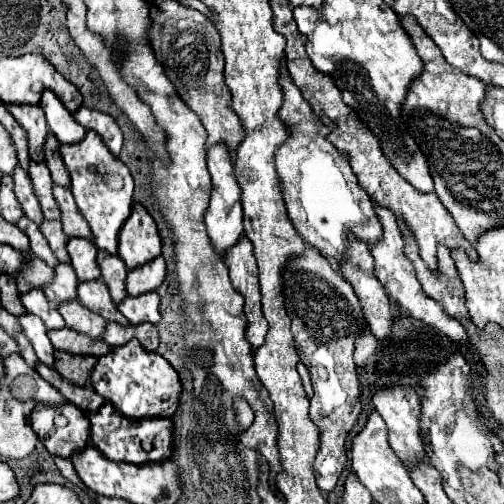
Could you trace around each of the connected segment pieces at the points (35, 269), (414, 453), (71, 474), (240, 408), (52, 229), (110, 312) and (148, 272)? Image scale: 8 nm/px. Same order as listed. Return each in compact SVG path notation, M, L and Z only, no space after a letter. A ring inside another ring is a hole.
M26 253L26 257L28 257L28 267L22 271L22 275L16 277L20 293L28 293L34 287L42 289L54 279L54 269L50 265L36 259L32 253Z
M410 387L382 389L382 391L374 393L372 401L376 405L376 411L382 415L382 419L388 425L388 441L390 441L390 447L394 449L394 453L398 455L398 459L410 467L428 461L424 443L422 443L422 427L420 427L422 403L420 403L420 397L414 393L414 389L410 389Z
M56 457L56 465L58 465L60 473L62 473L68 481L72 481L74 485L78 485L80 489L86 489L86 487L84 487L84 483L80 481L80 477L76 475L76 469L74 469L74 465L72 465L72 461L70 461L70 459L60 459L60 457Z
M236 399L234 407L236 407L236 411L238 411L236 419L238 419L240 427L242 427L242 429L250 427L250 423L252 423L252 419L254 419L254 413L252 413L252 409L248 409L248 403L244 403L242 399Z
M44 221L44 223L40 225L40 231L42 231L44 237L48 239L48 243L50 243L54 255L58 257L58 261L60 261L60 263L70 263L70 255L68 255L68 251L66 251L66 245L68 245L70 237L64 235L64 231L62 231L62 227L60 227L60 221Z
M102 279L86 281L78 285L78 301L90 311L102 315L106 321L114 321L120 325L128 325L130 321L118 311L116 303L110 297L110 291Z
M156 257L152 263L146 263L144 267L136 267L134 271L128 271L126 279L126 291L128 295L136 297L142 293L156 291L166 277L166 265L162 257Z

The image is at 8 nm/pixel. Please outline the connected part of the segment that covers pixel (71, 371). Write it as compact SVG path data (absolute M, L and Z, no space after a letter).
M56 351L56 363L54 369L60 371L60 375L64 379L68 379L70 383L78 383L78 385L88 385L90 381L90 373L96 365L96 357L88 357L88 355L68 355L64 351Z

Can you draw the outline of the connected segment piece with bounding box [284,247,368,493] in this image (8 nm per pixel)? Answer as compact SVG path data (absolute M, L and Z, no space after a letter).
M306 249L304 257L294 259L284 271L286 311L292 317L292 333L300 361L310 371L314 397L310 399L310 419L320 429L320 451L314 461L316 483L322 491L332 491L346 463L346 435L360 415L360 383L354 365L354 339L368 329L360 299L338 269Z

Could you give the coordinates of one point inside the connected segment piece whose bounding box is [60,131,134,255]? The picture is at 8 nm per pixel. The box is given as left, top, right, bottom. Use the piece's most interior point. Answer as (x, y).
(88, 162)

